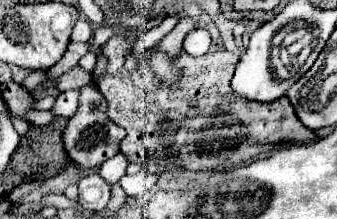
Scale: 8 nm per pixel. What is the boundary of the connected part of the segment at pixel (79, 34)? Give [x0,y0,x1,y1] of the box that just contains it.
[71,22,91,42]

